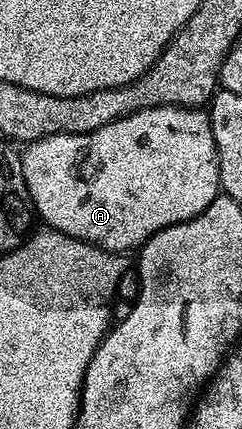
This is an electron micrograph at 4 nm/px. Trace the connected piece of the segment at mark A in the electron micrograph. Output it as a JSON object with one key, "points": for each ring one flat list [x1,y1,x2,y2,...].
{"points":[[149,106,136,114,118,118,112,124,106,124,104,128,98,128,96,132,87,134,57,134,41,138,29,143,21,151,22,175,24,184,30,193,30,200,35,215,43,218,45,225,51,230,58,230,61,234,67,234,73,238,79,238,81,242,90,242,101,250,113,250,115,252,127,252,133,248,141,247,143,242,150,239,157,230,163,230,169,226,175,226,181,222,192,220,198,214,203,214,220,194,218,181,218,149,216,140,212,136,210,127,210,115,205,109,191,108,189,106]]}

